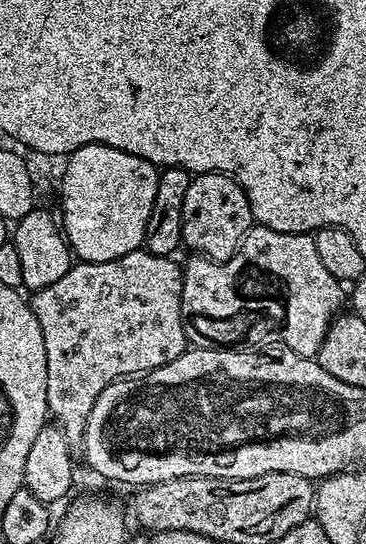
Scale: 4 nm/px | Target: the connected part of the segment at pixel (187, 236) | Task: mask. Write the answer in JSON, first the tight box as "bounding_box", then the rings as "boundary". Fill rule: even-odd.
{"bounding_box":[182,173,253,263],"boundary":[[[198,173],[192,177],[190,187],[186,187],[186,203],[182,203],[182,242],[192,248],[193,254],[208,257],[217,263],[229,261],[243,245],[244,236],[253,224],[250,203],[235,177],[226,173]]]}

